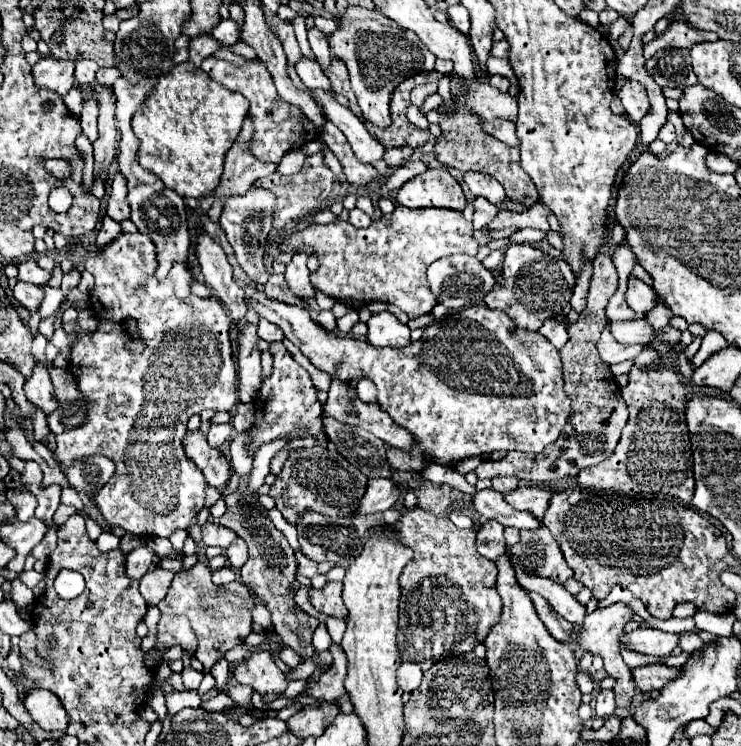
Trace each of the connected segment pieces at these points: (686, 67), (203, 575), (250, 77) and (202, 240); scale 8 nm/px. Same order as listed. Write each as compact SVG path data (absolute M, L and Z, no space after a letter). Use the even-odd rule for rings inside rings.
M680 48L658 50L650 60L646 60L646 70L662 88L686 88L698 82L690 66L688 50Z
M198 562L190 570L176 574L172 578L170 590L166 598L158 604L162 614L182 614L190 620L190 626L198 638L198 648L194 658L200 660L206 670L210 670L224 654L236 644L244 642L244 638L252 630L252 606L254 596L242 582L230 582L224 586L216 586L210 580L210 566L206 562Z
M208 56L202 66L200 66L210 78L214 78L218 84L226 86L232 92L238 92L242 96L248 98L250 102L250 110L248 114L254 120L254 136L252 136L252 154L260 160L260 162L272 162L278 164L282 160L282 156L290 150L300 148L304 142L316 140L320 136L320 132L316 132L316 126L312 126L312 122L308 122L308 118L304 118L304 112L298 106L292 106L284 100L280 100L280 96L276 94L276 86L272 82L272 76L268 74L264 62L260 62L260 58L256 60L246 60L244 66L228 66L226 60L220 60L216 56Z
M200 234L196 240L196 256L202 266L206 284L212 288L214 296L228 308L232 322L240 322L248 310L244 290L232 278L232 266L218 242L208 234Z

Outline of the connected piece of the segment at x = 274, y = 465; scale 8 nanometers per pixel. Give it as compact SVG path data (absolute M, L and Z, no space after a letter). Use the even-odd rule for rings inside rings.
M292 442L286 450L278 452L278 454L272 458L272 462L270 462L270 468L272 468L270 472L272 472L272 474L278 474L278 472L282 470L282 464L284 464L284 460L286 460L286 456L288 456L288 452L290 452L292 448L296 448L296 442Z

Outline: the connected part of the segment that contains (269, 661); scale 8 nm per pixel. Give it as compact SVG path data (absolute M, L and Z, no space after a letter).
M256 650L246 662L238 664L232 672L238 684L248 684L262 694L262 700L268 704L276 694L286 690L286 676L276 666L270 650Z

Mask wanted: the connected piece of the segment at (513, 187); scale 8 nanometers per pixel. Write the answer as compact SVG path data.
M454 104L454 112L450 118L440 122L442 126L442 138L436 142L436 158L446 164L452 166L460 172L484 172L494 176L506 190L506 196L514 202L532 206L538 200L538 192L534 188L534 182L528 178L528 174L522 170L520 166L520 152L518 148L510 148L506 144L502 144L500 140L488 136L482 126L480 126L480 118L476 114L472 114L470 110Z

